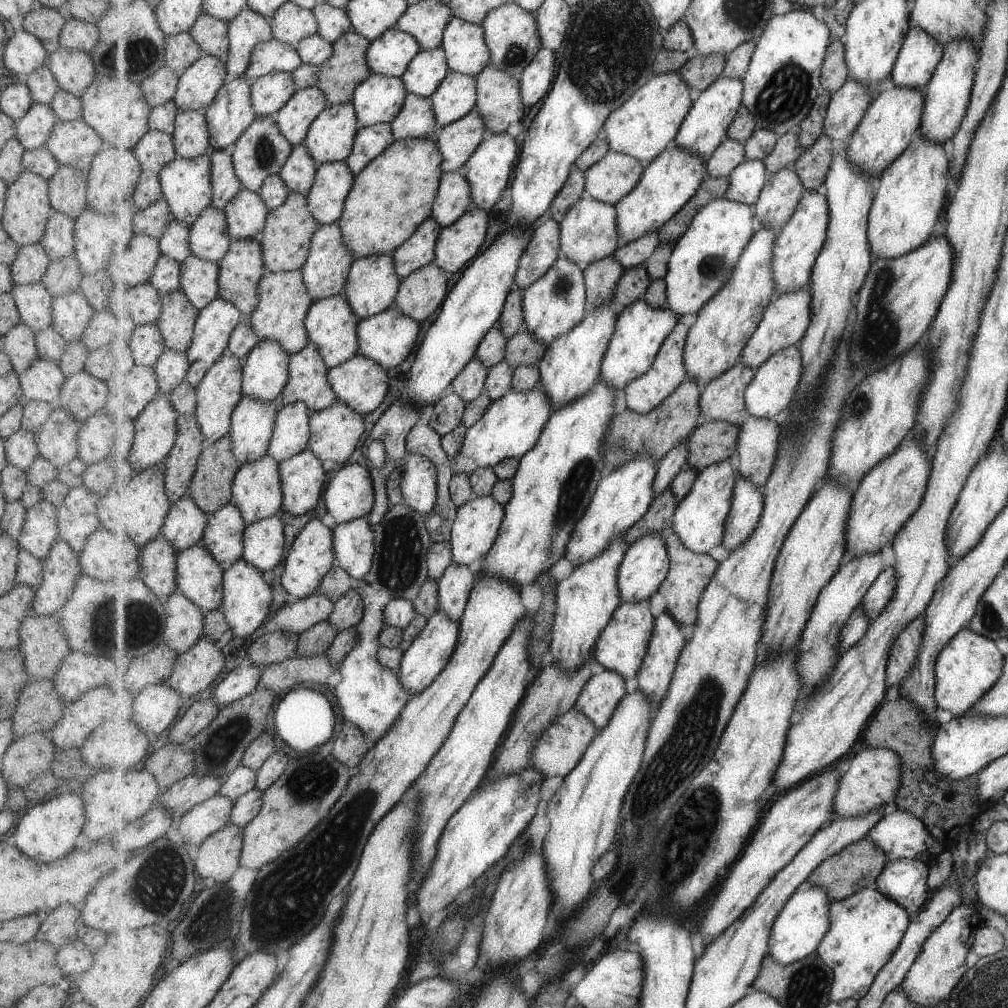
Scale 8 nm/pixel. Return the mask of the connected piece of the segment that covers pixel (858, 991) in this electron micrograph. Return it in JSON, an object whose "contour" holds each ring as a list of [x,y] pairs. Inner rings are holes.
{"contour":[[[875,885],[861,889],[857,894],[842,901],[835,901],[831,907],[831,916],[832,927],[817,950],[817,954],[836,974],[830,1000],[834,1003],[849,999],[860,1001],[868,994],[873,981],[882,971],[882,968],[887,966],[888,962],[894,957],[908,931],[909,925],[912,923],[912,917],[904,905],[882,893]]]}

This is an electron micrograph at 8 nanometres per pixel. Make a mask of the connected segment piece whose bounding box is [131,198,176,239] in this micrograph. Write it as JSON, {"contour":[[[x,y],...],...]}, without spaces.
{"contour":[[[165,198],[152,204],[145,210],[131,209],[134,214],[134,226],[139,234],[160,239],[168,229],[171,222],[175,221],[175,215]]]}

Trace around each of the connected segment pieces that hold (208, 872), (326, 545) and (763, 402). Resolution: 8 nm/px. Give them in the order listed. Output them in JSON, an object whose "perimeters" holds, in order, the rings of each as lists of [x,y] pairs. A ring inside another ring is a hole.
{"perimeters":[[[[233,823],[209,836],[195,850],[197,872],[203,878],[229,882],[242,866],[240,856],[244,845],[244,828]]],[[[313,519],[305,526],[288,550],[282,576],[283,586],[293,600],[314,595],[319,592],[321,581],[336,562],[332,529],[325,526],[321,520]]],[[[795,345],[785,350],[776,352],[757,370],[753,380],[745,389],[745,400],[749,415],[760,419],[781,420],[785,413],[791,409],[796,396],[797,387],[800,386],[801,377],[804,375],[804,362],[800,348]]]]}

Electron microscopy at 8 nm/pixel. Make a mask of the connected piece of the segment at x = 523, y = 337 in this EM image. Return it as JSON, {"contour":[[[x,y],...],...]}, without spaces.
{"contour":[[[527,329],[508,339],[506,361],[515,369],[520,366],[537,367],[548,346],[537,340]]]}

